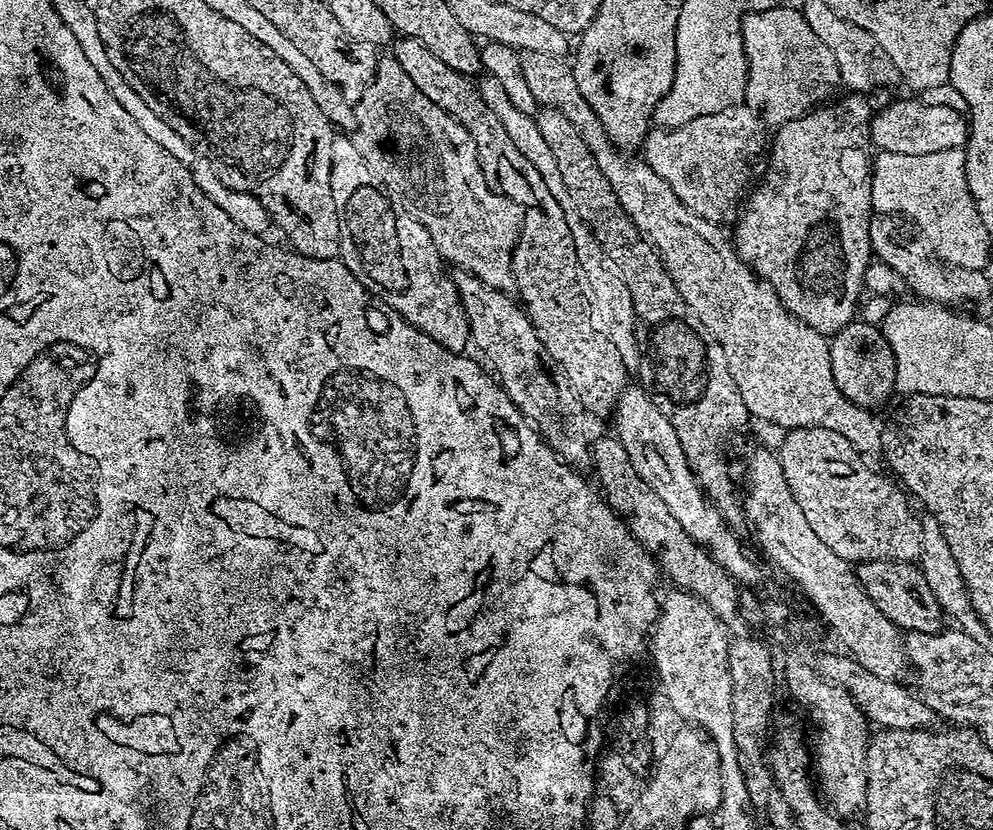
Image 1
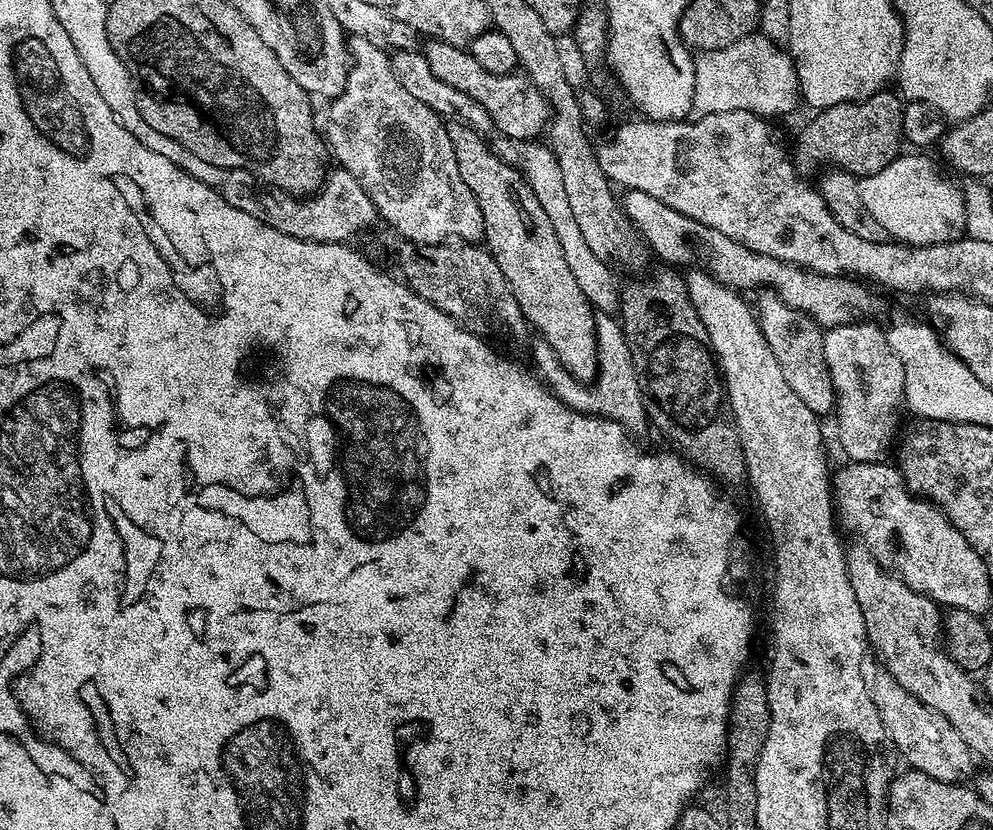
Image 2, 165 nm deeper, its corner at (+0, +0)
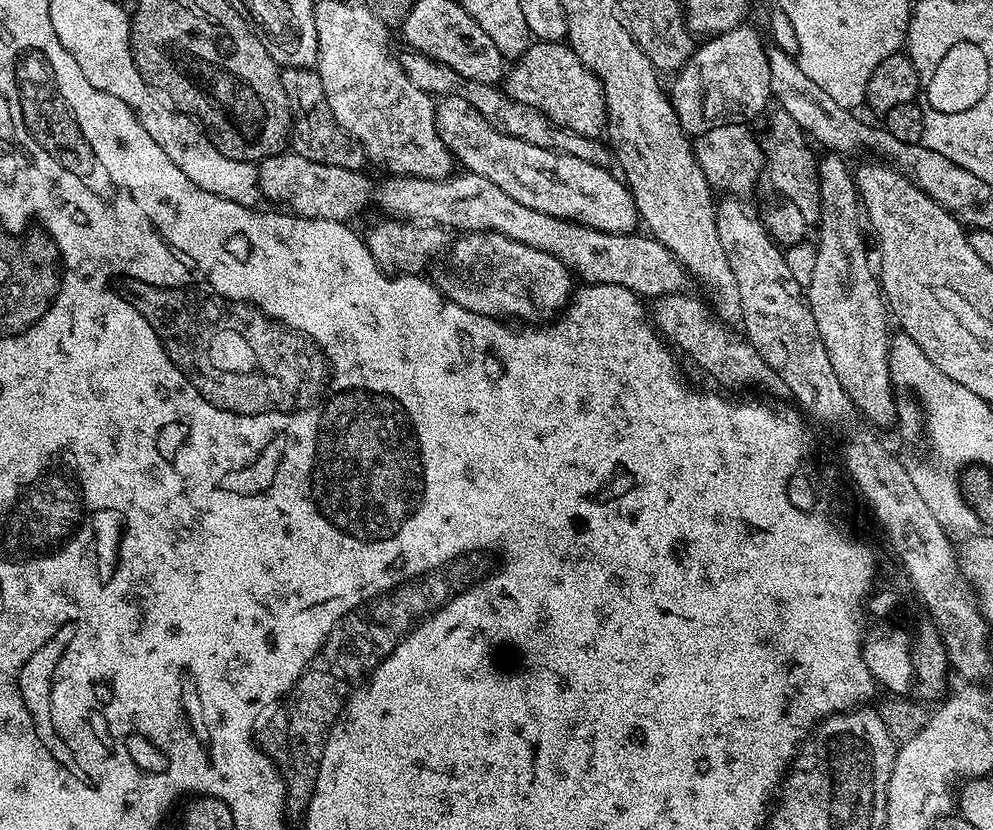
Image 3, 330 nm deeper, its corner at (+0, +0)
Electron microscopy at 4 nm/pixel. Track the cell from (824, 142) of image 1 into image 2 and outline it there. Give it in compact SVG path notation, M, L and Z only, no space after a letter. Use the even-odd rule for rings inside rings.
M888 91L875 92L854 104L839 104L817 111L813 115L816 117L801 130L796 140L795 163L801 169L826 164L824 166L844 169L859 178L882 170L894 162L902 152L902 100L895 91Z

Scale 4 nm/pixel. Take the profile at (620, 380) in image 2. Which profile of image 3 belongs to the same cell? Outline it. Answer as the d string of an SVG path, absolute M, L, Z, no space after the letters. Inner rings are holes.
M497 232L457 235L435 268L436 289L446 300L474 314L524 320L516 322L528 326L555 321L574 295L573 273L562 261Z

